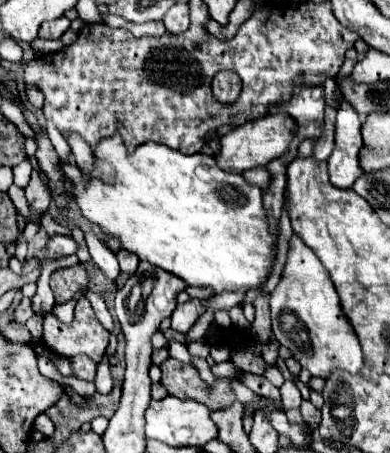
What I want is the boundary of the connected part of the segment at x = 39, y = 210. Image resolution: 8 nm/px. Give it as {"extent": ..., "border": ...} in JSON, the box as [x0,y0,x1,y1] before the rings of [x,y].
{"extent":[24,171,52,217],"border":[[[38,171],[32,173],[32,179],[30,179],[28,187],[24,189],[24,193],[26,193],[26,199],[28,199],[30,211],[32,211],[36,217],[40,217],[40,215],[48,209],[48,205],[50,205],[50,201],[52,201],[52,195],[50,195],[48,187],[40,181]]]}

